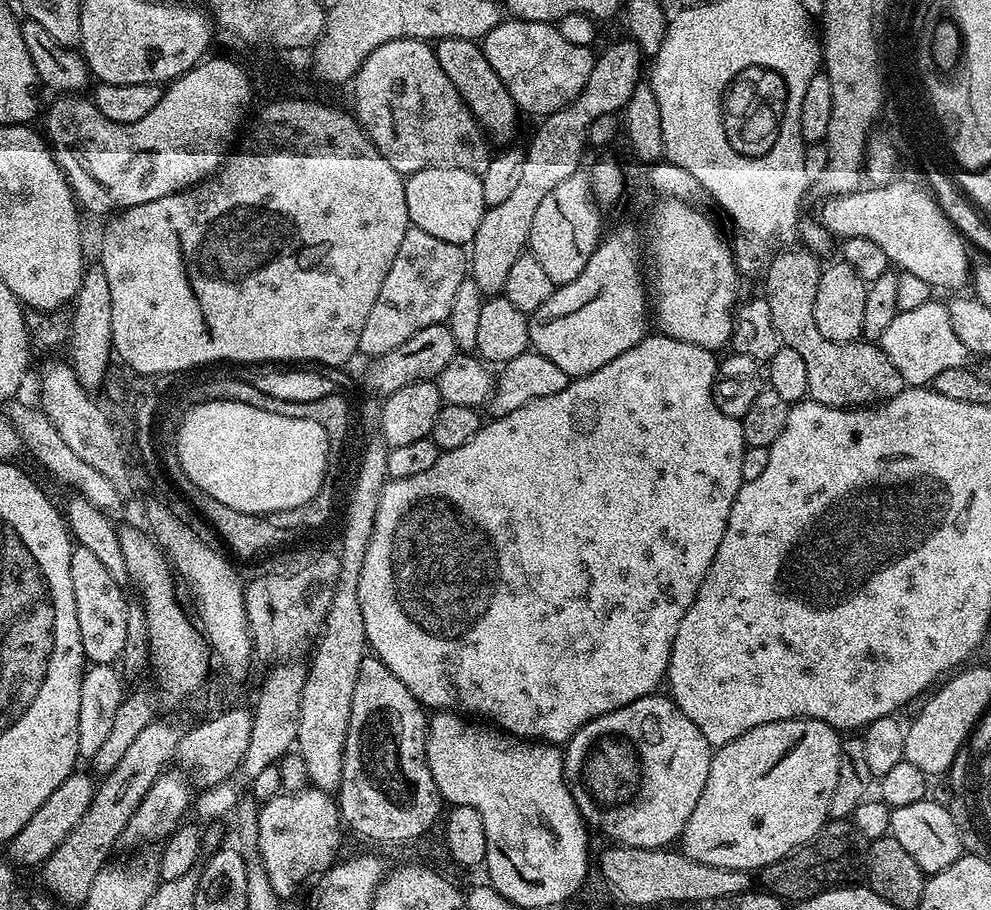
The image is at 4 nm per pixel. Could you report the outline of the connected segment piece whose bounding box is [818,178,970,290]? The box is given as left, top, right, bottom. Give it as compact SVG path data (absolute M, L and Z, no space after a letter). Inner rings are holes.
M897 178L891 184L882 185L881 188L864 186L855 192L827 197L823 201L825 204L820 208L820 216L818 215L819 227L827 229L833 237L840 236L841 241L850 238L870 238L870 242L882 246L889 265L895 266L900 272L915 274L934 290L960 288L963 284L965 287L970 280L969 245L957 228L948 221L935 199L923 187L921 188L908 180Z

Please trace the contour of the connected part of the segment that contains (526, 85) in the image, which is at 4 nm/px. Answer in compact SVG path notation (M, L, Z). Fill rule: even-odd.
M504 18L494 30L490 30L482 41L484 60L490 62L494 74L502 78L502 86L510 90L517 109L521 113L533 112L543 118L562 110L586 86L590 70L594 70L596 56L589 46L574 46L562 38L555 23L543 24L537 20Z

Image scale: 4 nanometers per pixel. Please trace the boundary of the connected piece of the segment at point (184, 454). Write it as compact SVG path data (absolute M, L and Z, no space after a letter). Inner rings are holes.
M206 401L205 404L193 404L187 410L176 434L178 460L186 478L190 478L198 490L206 490L210 498L218 498L222 506L267 517L276 511L305 507L318 494L324 477L330 472L328 436L316 421L274 414L234 401Z

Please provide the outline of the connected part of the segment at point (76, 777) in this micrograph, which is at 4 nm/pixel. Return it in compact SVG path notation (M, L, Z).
M77 770L68 776L66 782L62 782L62 786L58 786L58 790L54 790L54 794L50 794L50 798L46 798L46 802L42 802L38 810L34 810L34 818L30 818L26 826L22 826L22 830L13 840L7 841L7 855L17 865L25 864L28 868L34 867L33 869L43 865L50 858L50 854L54 854L54 850L58 850L58 846L62 846L62 842L70 838L70 830L74 830L74 826L82 822L82 814L86 814L98 787L97 781L85 772Z

